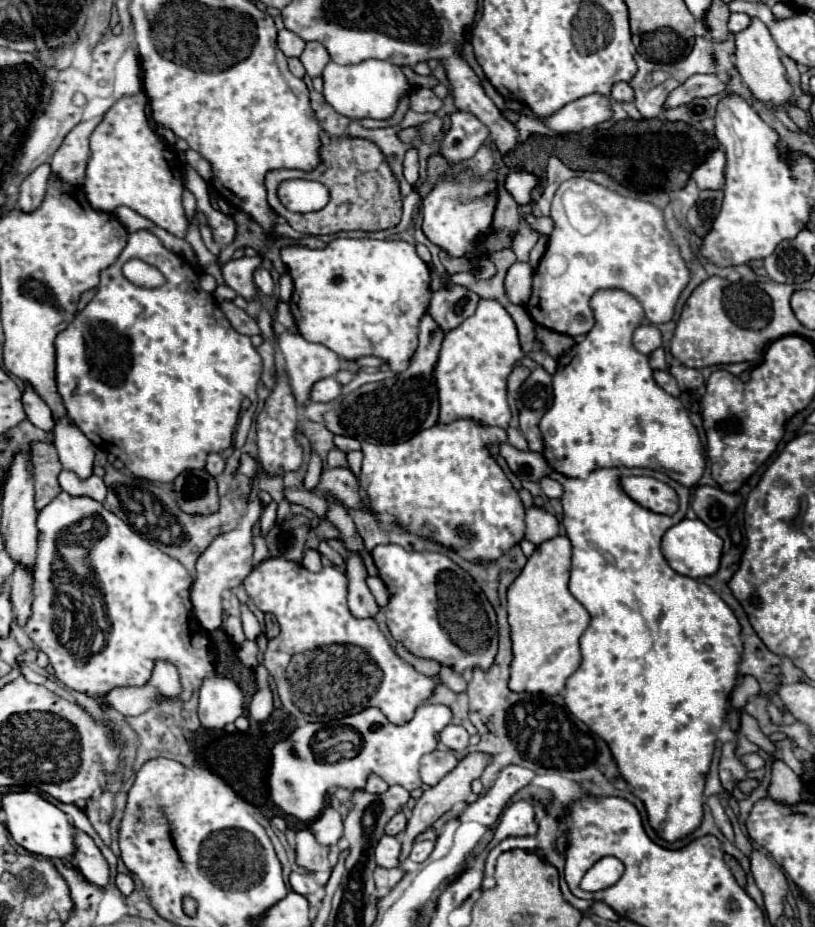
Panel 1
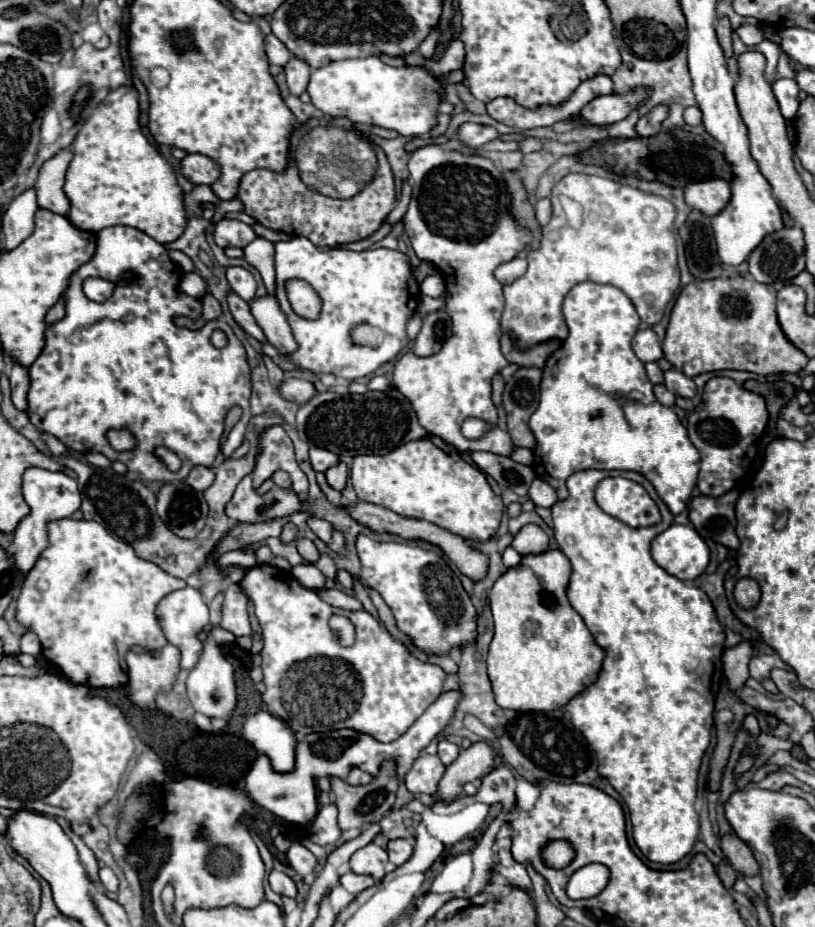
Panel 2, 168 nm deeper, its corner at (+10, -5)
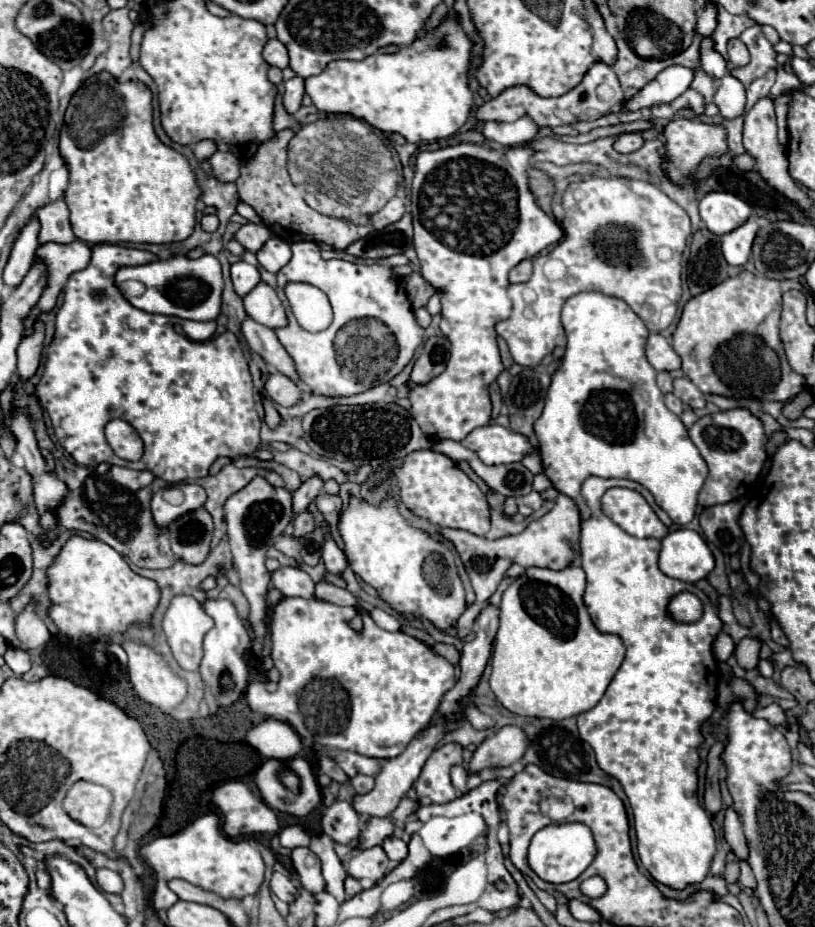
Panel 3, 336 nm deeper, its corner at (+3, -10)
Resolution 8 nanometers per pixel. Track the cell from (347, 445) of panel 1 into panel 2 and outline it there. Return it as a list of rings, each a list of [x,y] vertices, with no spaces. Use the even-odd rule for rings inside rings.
[[[312,447],[310,449],[310,463],[316,471],[328,471],[330,467],[340,463],[340,457],[332,451],[326,451],[322,447]]]

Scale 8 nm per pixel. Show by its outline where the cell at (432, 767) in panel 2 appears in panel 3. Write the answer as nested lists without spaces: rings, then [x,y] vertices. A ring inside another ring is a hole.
[[[443,744],[429,756],[415,782],[419,798],[429,798],[435,804],[445,804],[457,798],[449,772],[455,764],[461,764],[461,752],[461,744]]]

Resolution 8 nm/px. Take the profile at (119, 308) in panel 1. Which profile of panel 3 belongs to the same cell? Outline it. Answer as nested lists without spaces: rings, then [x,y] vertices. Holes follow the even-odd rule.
[[[99,244],[93,248],[89,266],[81,272],[73,272],[65,286],[65,298],[57,312],[55,336],[47,348],[47,364],[35,388],[35,396],[47,410],[59,444],[77,464],[95,468],[107,462],[133,470],[151,470],[167,484],[179,484],[183,480],[207,476],[209,466],[219,456],[235,458],[257,450],[261,420],[255,410],[249,366],[233,332],[227,330],[203,342],[191,340],[175,332],[175,318],[141,312],[115,288],[113,272],[117,272],[121,264],[147,264],[153,260],[157,260],[157,256],[147,250],[115,244]],[[113,418],[123,418],[137,430],[145,446],[141,460],[127,462],[115,456],[103,432],[105,424]]]

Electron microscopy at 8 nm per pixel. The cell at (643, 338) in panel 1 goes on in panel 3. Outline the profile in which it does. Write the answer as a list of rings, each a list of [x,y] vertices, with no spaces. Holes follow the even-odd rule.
[[[649,334],[647,340],[647,360],[651,362],[651,366],[661,372],[671,372],[681,368],[681,358],[679,354],[673,350],[671,342],[667,338],[663,338],[661,334]]]

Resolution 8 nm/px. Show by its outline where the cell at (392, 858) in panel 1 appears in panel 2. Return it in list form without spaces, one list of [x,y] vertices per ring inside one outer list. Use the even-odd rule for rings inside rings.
[[[376,843],[358,849],[350,859],[350,867],[354,873],[372,875],[376,881],[380,881],[386,875],[386,863],[388,863],[388,853],[384,847]]]

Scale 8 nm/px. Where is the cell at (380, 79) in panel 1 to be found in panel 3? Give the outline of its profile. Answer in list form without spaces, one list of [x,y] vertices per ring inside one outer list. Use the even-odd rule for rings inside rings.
[[[445,16],[445,20],[423,36],[417,36],[413,44],[399,48],[395,54],[371,54],[363,60],[333,60],[317,76],[305,78],[305,92],[311,96],[317,110],[327,114],[351,114],[369,122],[373,128],[385,134],[401,134],[407,142],[429,142],[437,138],[453,136],[469,118],[473,108],[473,92],[469,88],[469,64],[473,42],[465,34],[463,26]]]

